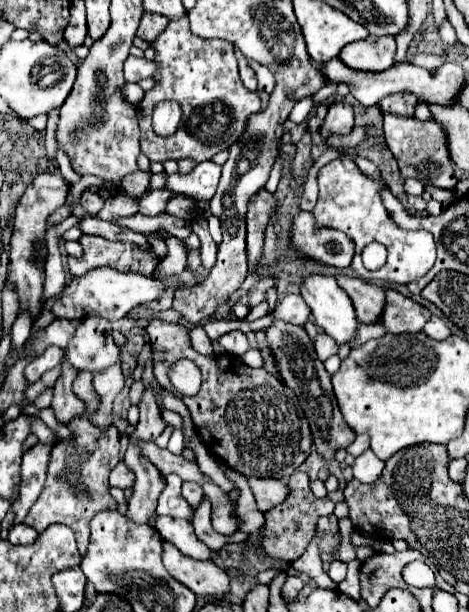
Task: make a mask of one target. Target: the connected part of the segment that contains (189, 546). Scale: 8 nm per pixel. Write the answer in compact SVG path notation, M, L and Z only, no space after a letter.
M155 517L155 529L159 531L159 535L173 543L183 555L189 555L193 559L211 559L213 551L209 547L205 547L205 543L201 543L195 537L193 525L185 519L175 519L175 517Z

